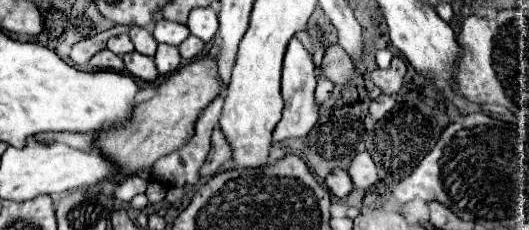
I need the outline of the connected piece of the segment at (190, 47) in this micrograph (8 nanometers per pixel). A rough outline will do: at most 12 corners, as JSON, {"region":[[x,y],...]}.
{"region":[[190,35],[180,43],[184,61],[192,61],[204,51],[204,41]]}

